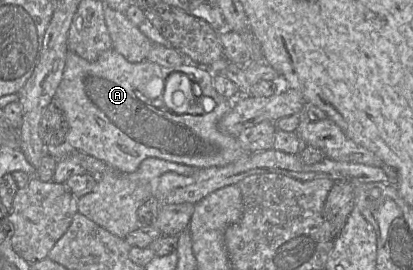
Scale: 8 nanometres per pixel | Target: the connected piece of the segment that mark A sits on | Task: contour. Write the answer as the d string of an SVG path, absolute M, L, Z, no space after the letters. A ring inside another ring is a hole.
M113 48L101 54L95 61L87 61L72 51L67 53L62 80L53 97L54 104L67 123L65 144L69 149L93 156L114 170L122 173L135 172L143 160L149 157L184 164L196 169L225 166L250 154L240 145L237 137L218 129L220 119L230 111L233 100L219 95L213 86L213 73L198 64L185 61L174 67L164 67L144 60L131 63ZM173 73L184 73L191 78L198 98L205 96L213 100L214 109L202 114L178 114L164 105L163 92L167 78Z

